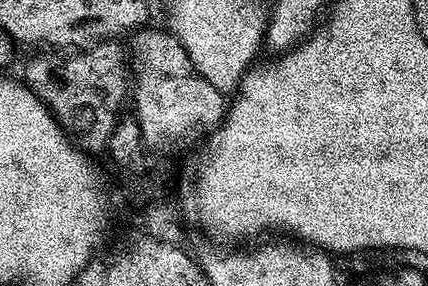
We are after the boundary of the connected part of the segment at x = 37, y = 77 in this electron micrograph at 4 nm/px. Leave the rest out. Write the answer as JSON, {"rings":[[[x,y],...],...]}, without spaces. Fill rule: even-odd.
{"rings":[[[115,42],[92,44],[86,50],[76,51],[68,60],[54,64],[51,60],[35,60],[24,70],[22,79],[31,93],[49,109],[55,121],[63,127],[64,132],[73,141],[75,147],[88,154],[96,154],[108,147],[111,136],[115,132],[116,121],[121,116],[119,104],[129,96],[129,60]]]}

